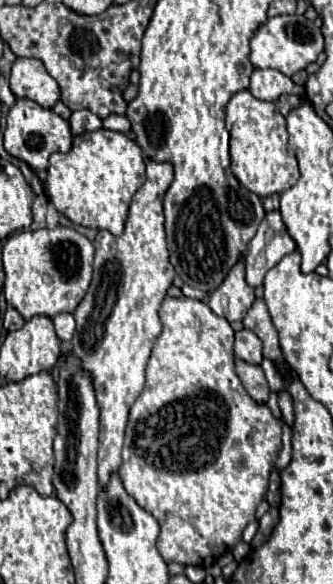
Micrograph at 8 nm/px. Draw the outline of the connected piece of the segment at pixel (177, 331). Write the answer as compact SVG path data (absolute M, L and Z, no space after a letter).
M166 296L162 306L160 306L160 322L162 322L162 334L158 336L148 366L146 366L146 388L138 396L138 400L130 408L130 418L126 426L126 440L124 440L124 450L122 450L122 466L120 466L120 478L126 488L126 492L138 502L140 508L150 512L158 522L160 522L160 536L158 536L158 550L162 558L170 562L178 562L182 566L194 564L208 568L212 566L222 554L230 552L240 540L244 528L254 520L254 512L258 504L264 500L266 490L268 490L268 476L270 470L280 454L282 448L282 420L276 420L270 412L268 406L256 404L244 390L238 374L236 374L236 364L234 364L234 330L228 324L226 318L218 318L204 302L192 300L192 298L170 298Z

